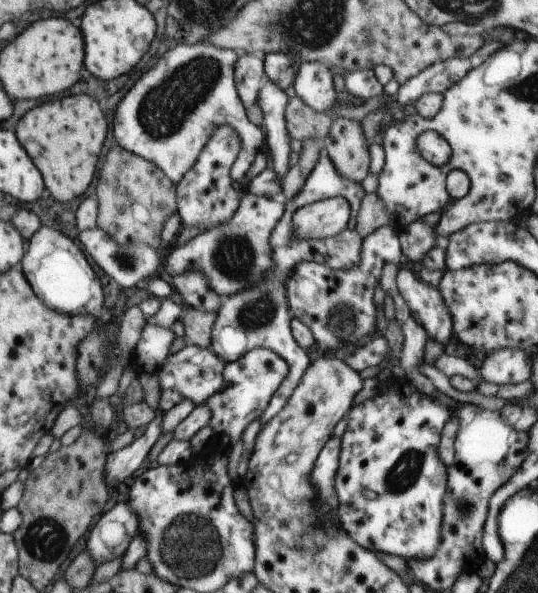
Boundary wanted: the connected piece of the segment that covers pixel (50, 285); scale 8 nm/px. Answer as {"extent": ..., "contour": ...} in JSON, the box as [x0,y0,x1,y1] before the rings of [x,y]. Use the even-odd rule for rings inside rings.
{"extent":[20,226,102,317],"contour":[[[43,226],[30,240],[20,265],[32,288],[48,308],[64,314],[91,313],[99,317],[102,288],[96,270],[90,266],[84,250],[63,232]]]}

